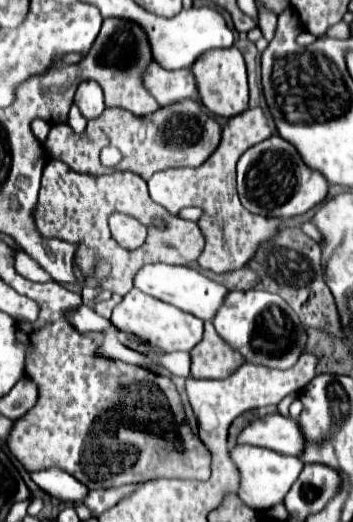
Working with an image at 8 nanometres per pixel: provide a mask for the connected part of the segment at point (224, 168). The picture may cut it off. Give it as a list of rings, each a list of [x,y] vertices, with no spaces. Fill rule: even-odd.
[[[261,108],[245,110],[243,114],[237,114],[223,126],[221,144],[207,162],[203,162],[197,168],[171,168],[155,172],[147,180],[151,198],[163,208],[167,208],[171,214],[177,214],[181,208],[187,206],[199,206],[205,210],[205,214],[199,218],[199,228],[205,234],[205,250],[197,260],[201,270],[225,274],[247,266],[259,250],[259,246],[273,240],[273,236],[283,228],[281,220],[251,214],[247,208],[243,208],[235,190],[235,164],[239,156],[247,148],[269,138],[271,134],[273,128],[269,124],[269,116]]]

